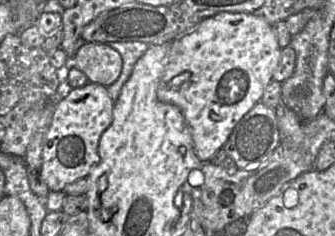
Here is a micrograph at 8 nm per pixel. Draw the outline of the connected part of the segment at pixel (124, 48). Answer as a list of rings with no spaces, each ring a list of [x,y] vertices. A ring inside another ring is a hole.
[[[127,41],[109,42],[108,45],[118,51],[122,57],[122,69],[119,77],[114,83],[107,86],[108,94],[115,102],[119,97],[123,85],[129,79],[135,63],[146,52],[149,44],[140,41]]]

